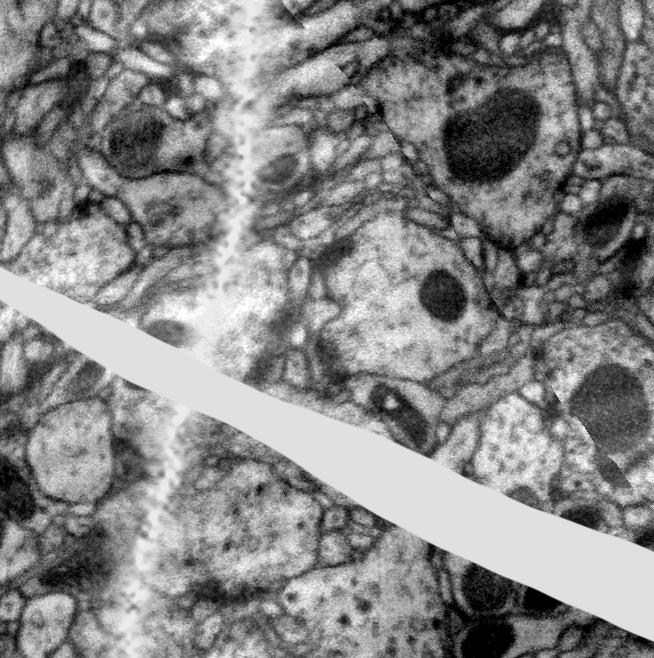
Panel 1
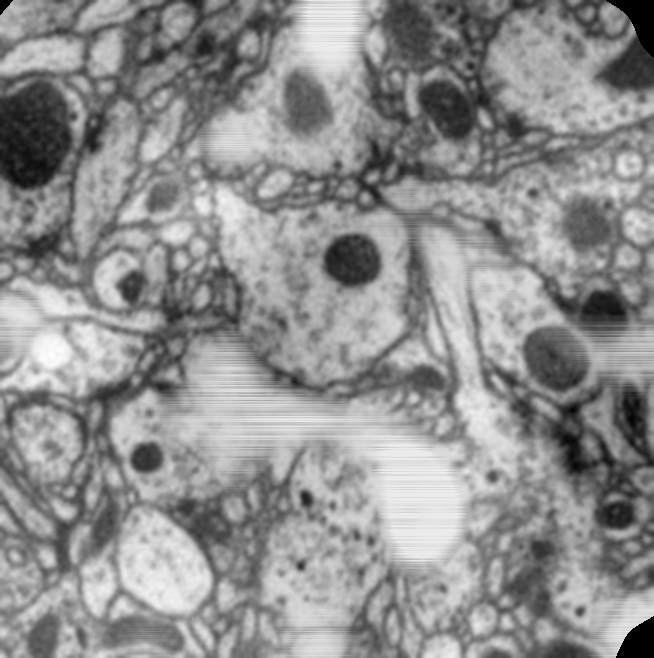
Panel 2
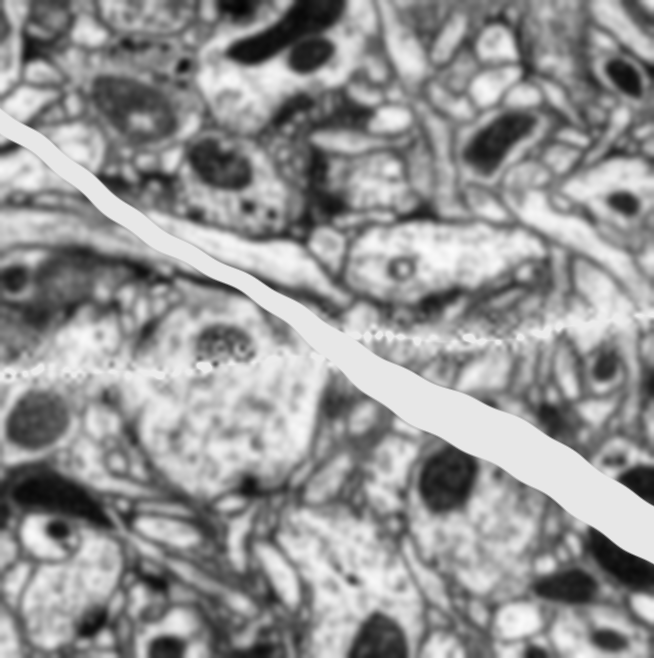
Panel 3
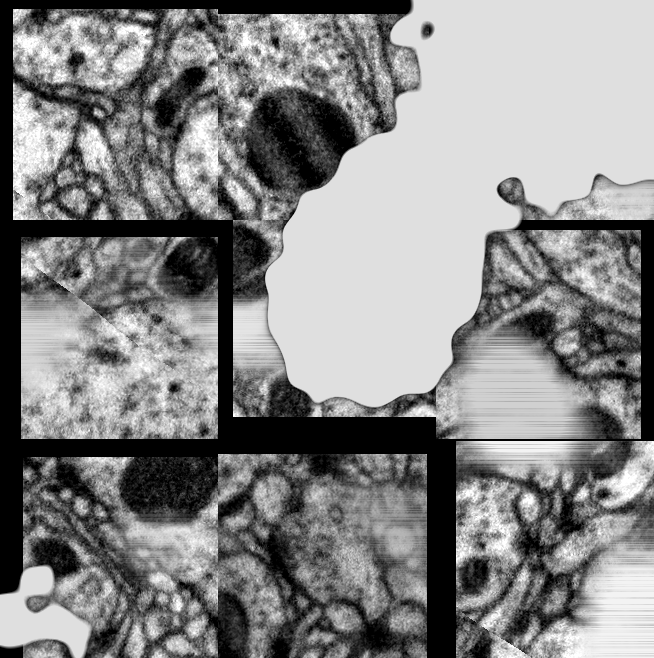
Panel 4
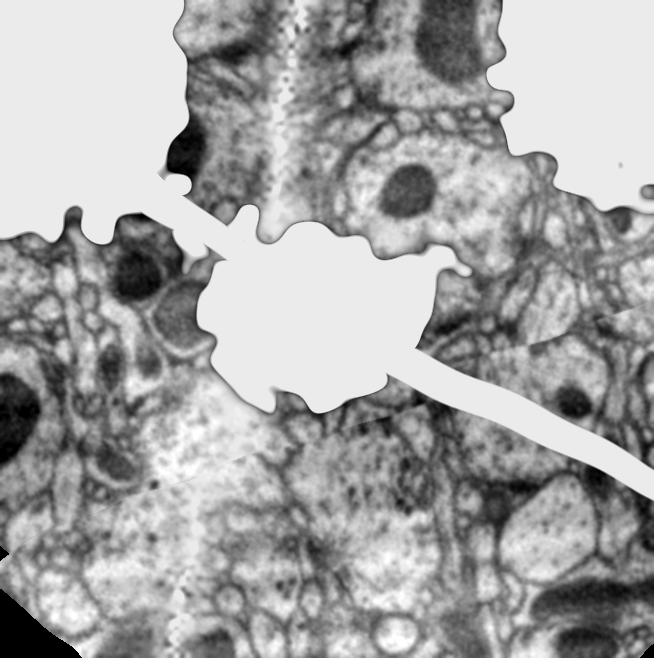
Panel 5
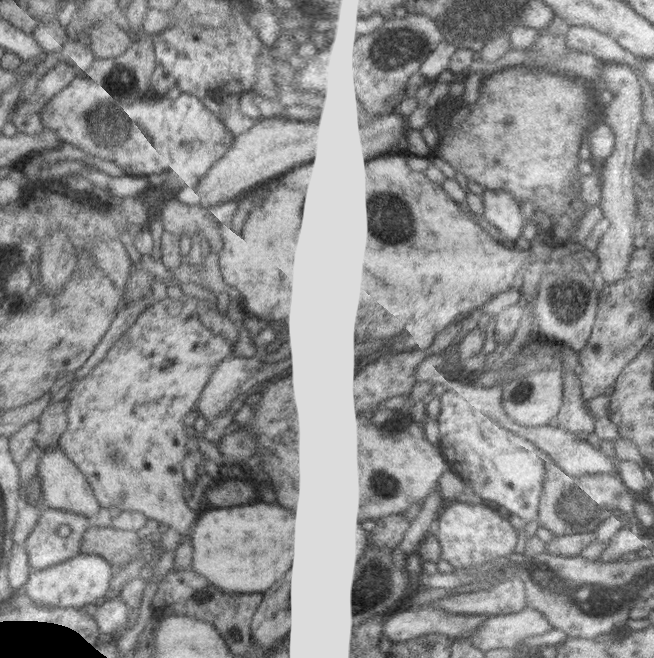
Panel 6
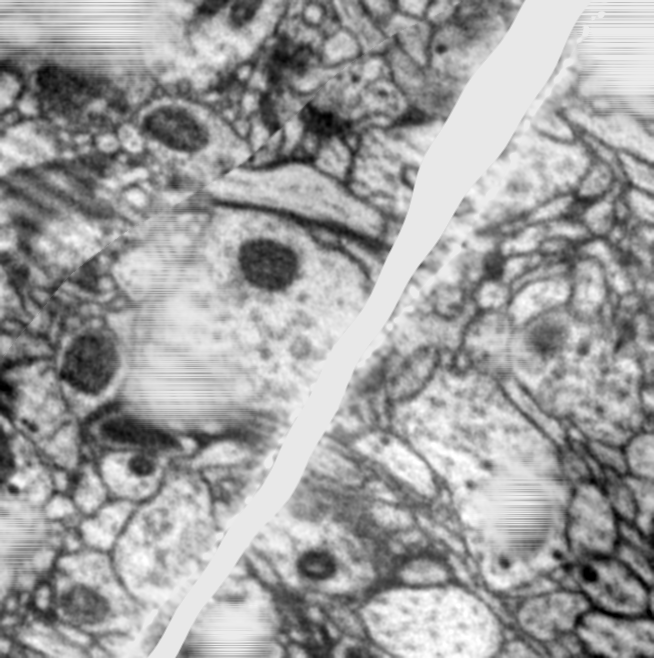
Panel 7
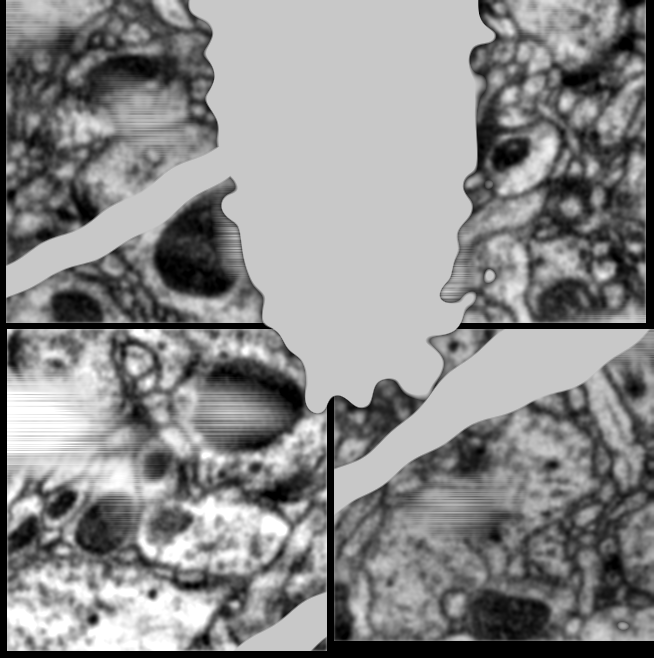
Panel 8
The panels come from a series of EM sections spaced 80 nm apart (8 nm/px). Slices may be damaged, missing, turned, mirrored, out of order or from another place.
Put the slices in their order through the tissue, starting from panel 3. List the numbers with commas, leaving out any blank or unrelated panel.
3, 7, 6, 2, 5, 1, 8, 4

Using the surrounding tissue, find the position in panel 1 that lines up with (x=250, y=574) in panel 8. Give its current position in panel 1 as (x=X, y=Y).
(x=472, y=423)

